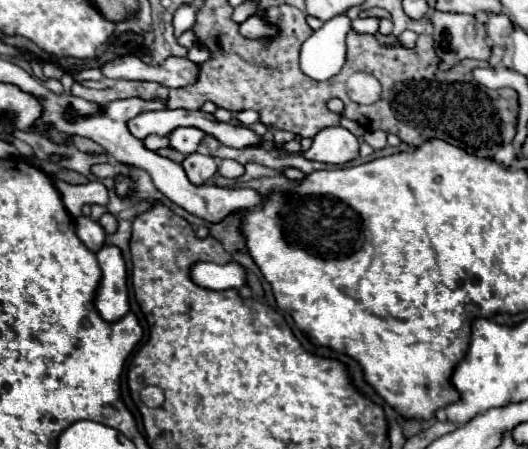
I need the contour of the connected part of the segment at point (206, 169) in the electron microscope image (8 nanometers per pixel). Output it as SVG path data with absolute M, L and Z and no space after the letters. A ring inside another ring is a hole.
M194 152L192 156L186 156L182 168L184 168L188 180L196 186L202 186L202 184L210 182L212 176L218 172L216 160L212 156L200 154L200 152Z

